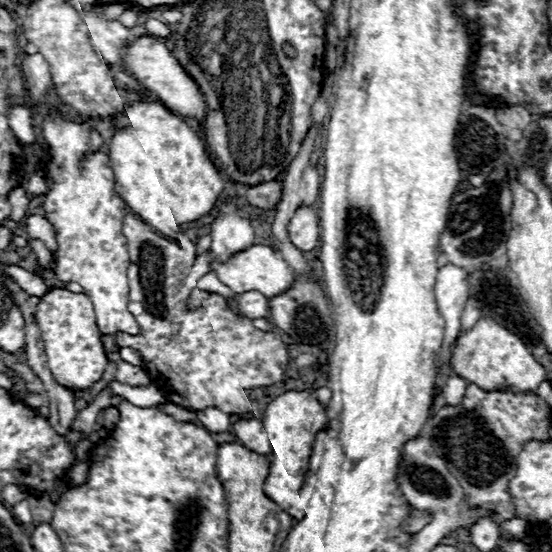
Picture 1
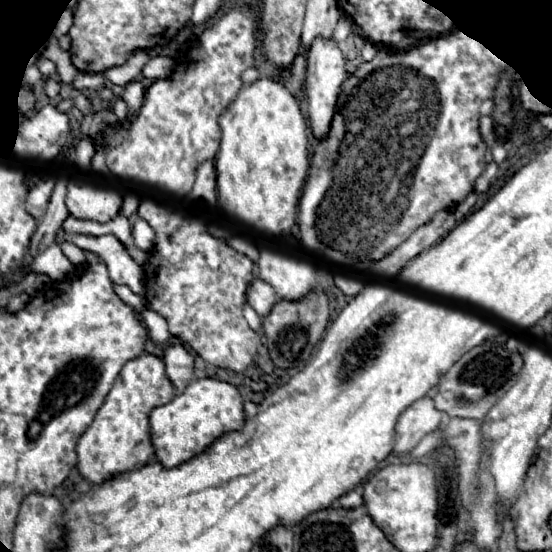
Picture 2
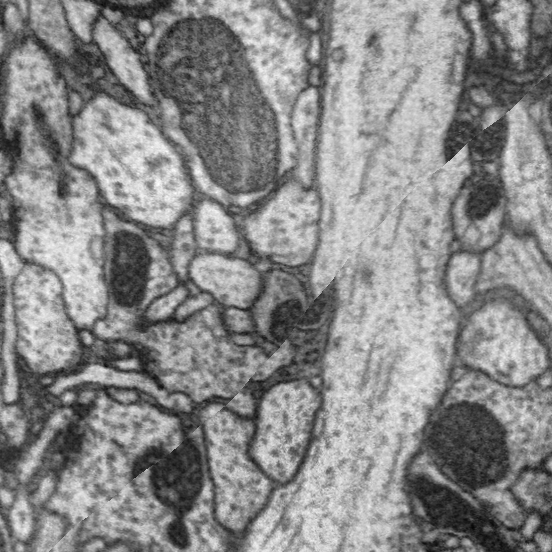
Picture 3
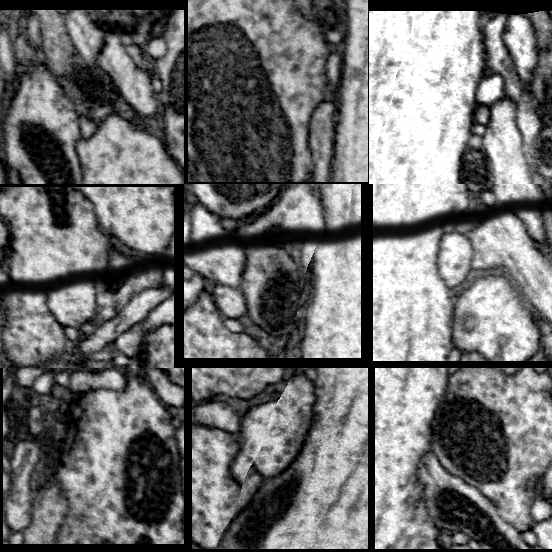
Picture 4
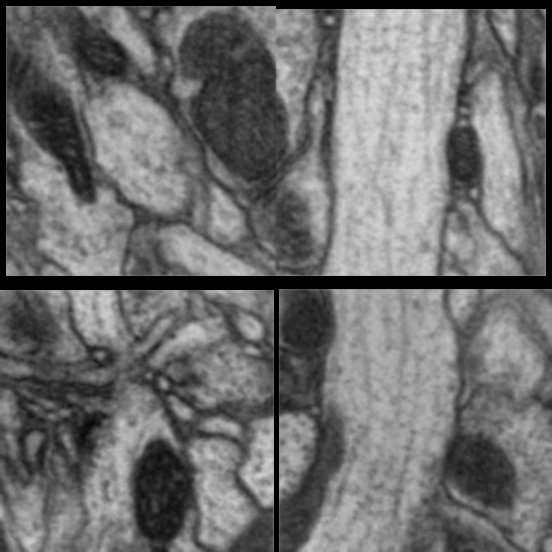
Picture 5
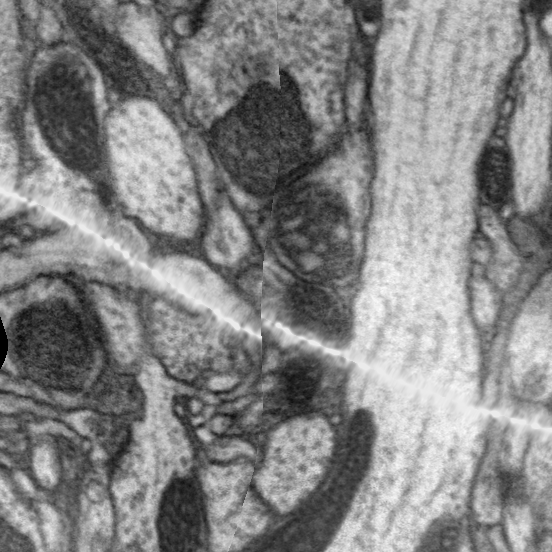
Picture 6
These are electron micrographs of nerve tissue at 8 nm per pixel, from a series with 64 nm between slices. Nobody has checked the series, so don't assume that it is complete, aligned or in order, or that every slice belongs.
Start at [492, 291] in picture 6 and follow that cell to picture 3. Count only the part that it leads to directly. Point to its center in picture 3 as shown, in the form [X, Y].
[463, 273]

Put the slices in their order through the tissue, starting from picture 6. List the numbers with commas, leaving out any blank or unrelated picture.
6, 5, 4, 3, 2, 1

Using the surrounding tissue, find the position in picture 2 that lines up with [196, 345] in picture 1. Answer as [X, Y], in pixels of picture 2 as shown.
[199, 269]

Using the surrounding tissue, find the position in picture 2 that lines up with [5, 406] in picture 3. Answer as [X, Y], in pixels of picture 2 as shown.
[19, 213]

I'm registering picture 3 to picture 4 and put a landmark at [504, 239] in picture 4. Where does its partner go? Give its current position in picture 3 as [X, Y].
[515, 248]

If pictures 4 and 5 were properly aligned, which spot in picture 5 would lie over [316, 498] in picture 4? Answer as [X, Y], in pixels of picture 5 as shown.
[325, 531]

